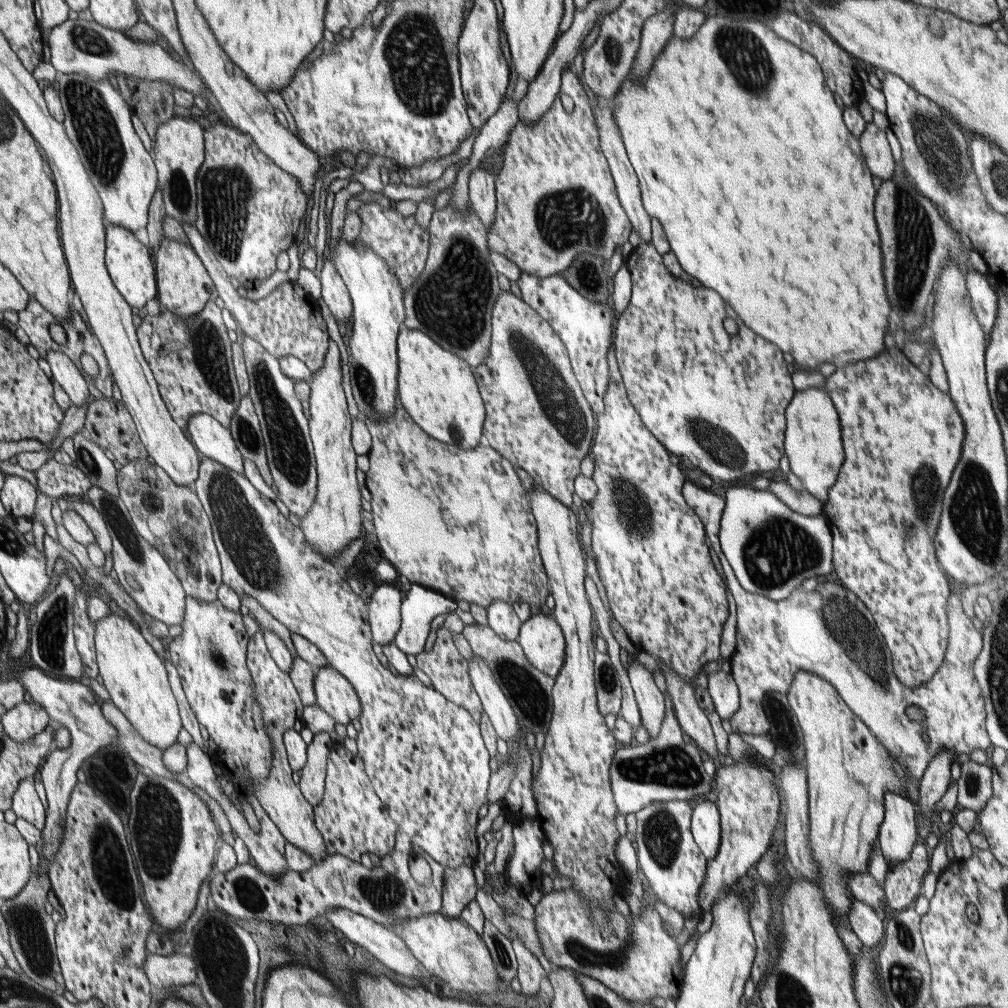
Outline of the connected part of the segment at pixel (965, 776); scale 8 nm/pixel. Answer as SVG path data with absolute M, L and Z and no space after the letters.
M971 760L959 762L953 770L953 778L955 778L953 782L957 786L957 798L955 798L957 806L979 814L993 794L991 774L993 768L985 764L977 764Z

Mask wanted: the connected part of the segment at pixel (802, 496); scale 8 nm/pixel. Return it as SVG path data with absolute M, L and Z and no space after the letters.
M771 482L769 490L791 510L805 514L805 516L819 516L823 514L823 502L813 498L805 488L801 492L793 490L787 482Z

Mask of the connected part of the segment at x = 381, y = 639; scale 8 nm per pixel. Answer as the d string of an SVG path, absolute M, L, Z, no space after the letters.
M381 584L373 598L369 598L369 626L373 628L373 642L375 648L391 644L391 640L397 636L397 630L401 628L401 594Z

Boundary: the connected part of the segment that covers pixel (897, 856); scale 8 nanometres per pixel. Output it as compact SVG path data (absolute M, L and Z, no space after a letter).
M885 794L885 816L879 826L877 846L889 868L909 860L915 846L915 836L923 834L915 828L913 806L913 802L899 794Z

